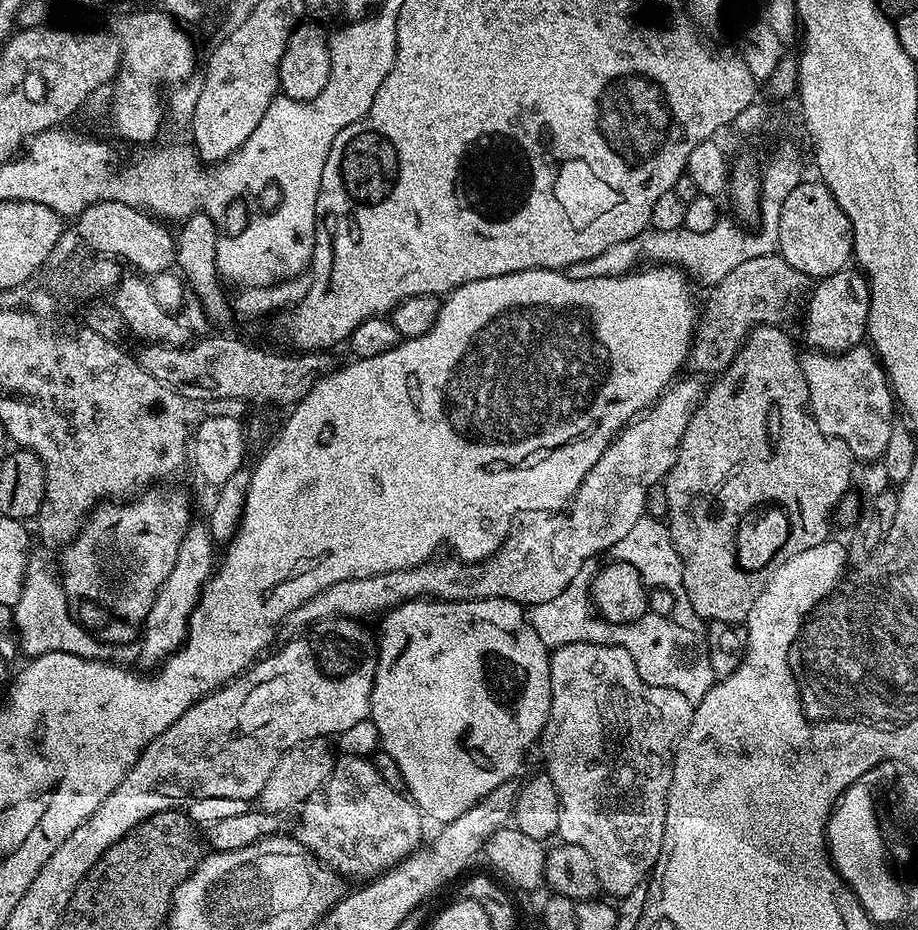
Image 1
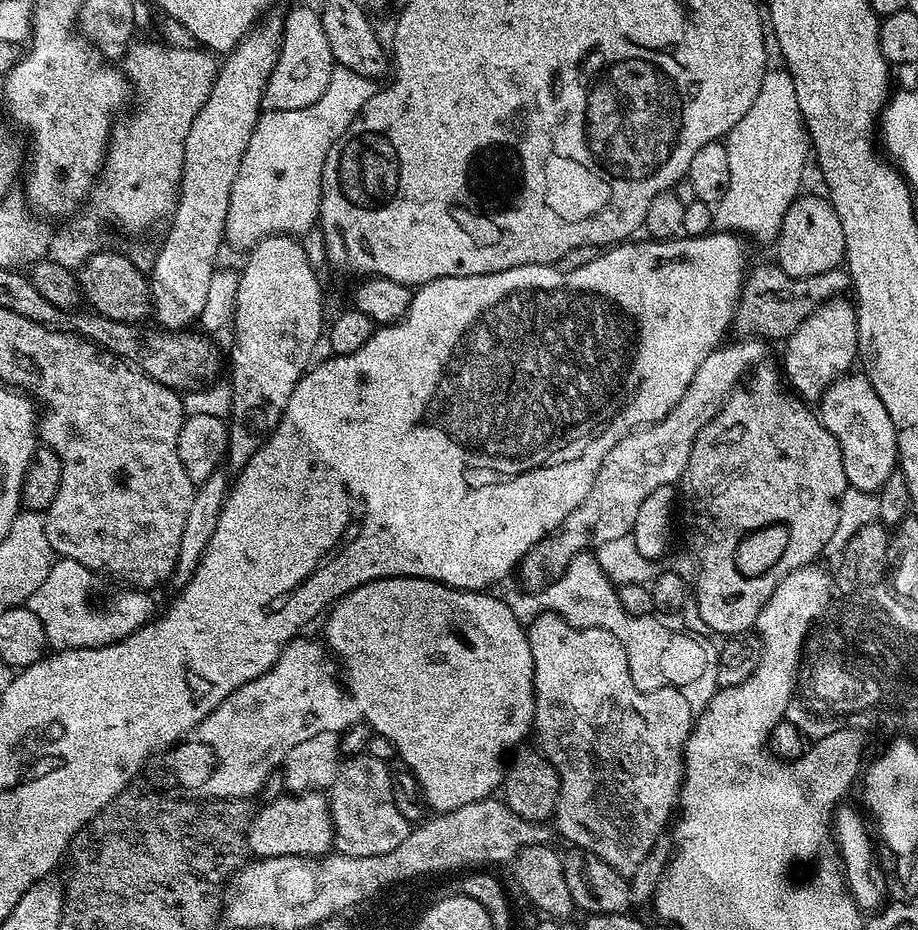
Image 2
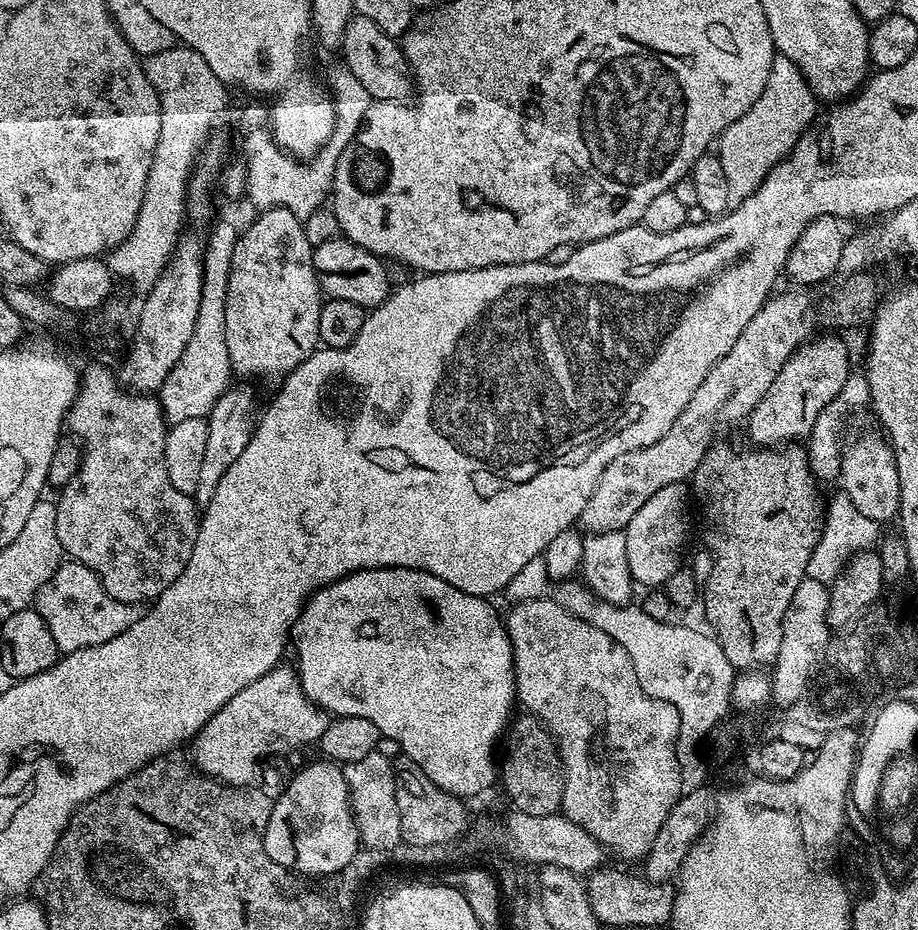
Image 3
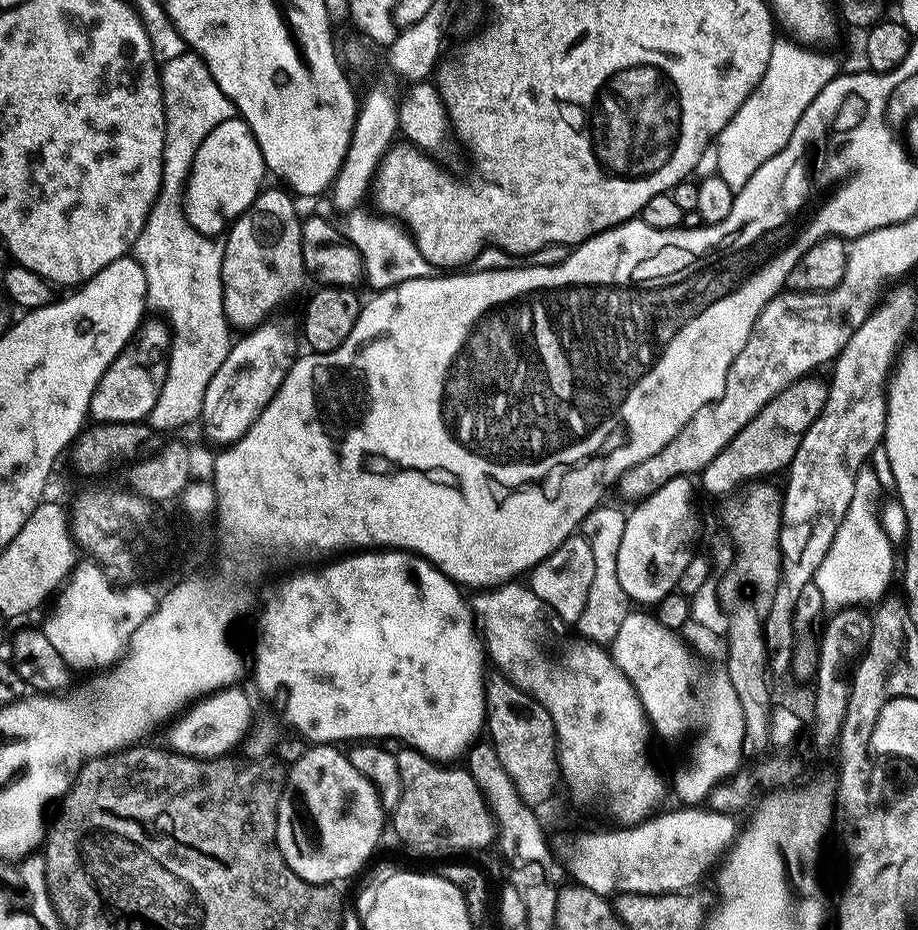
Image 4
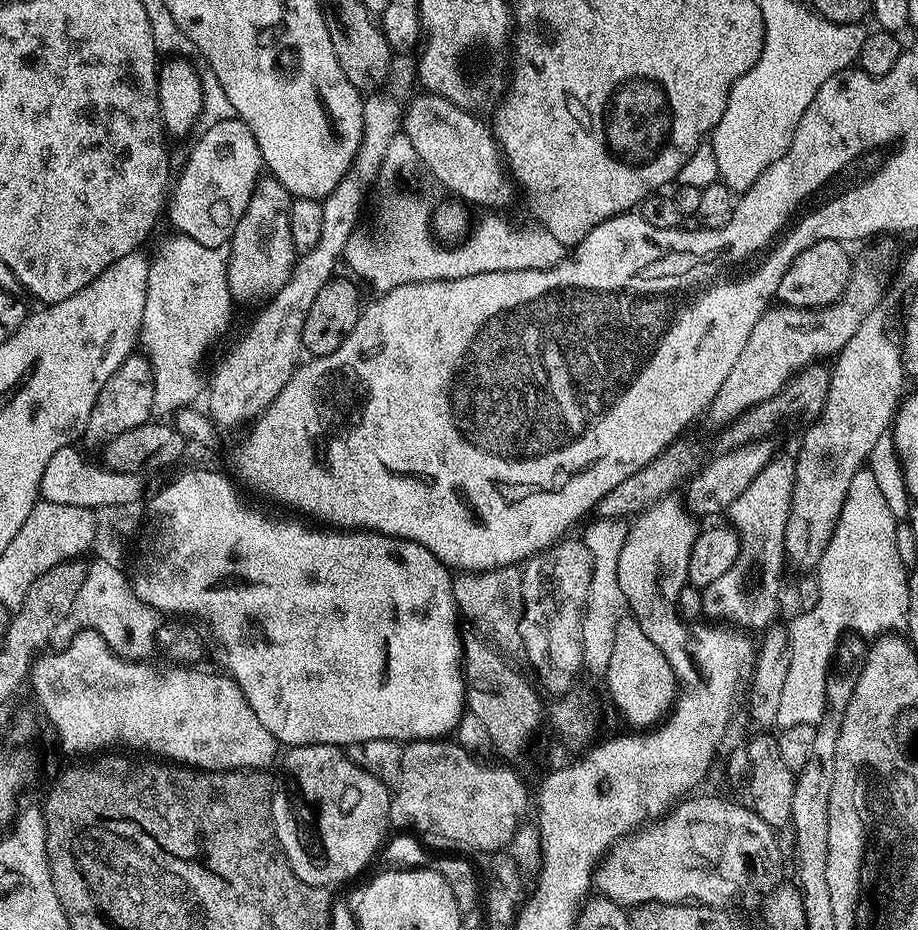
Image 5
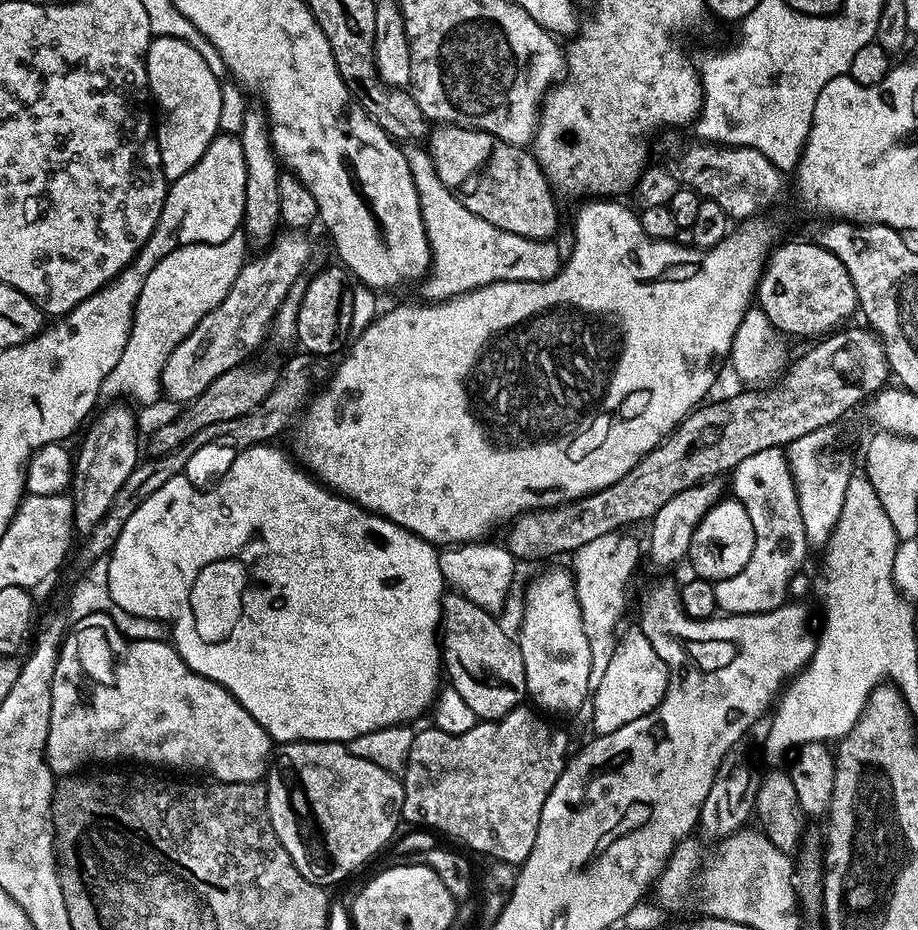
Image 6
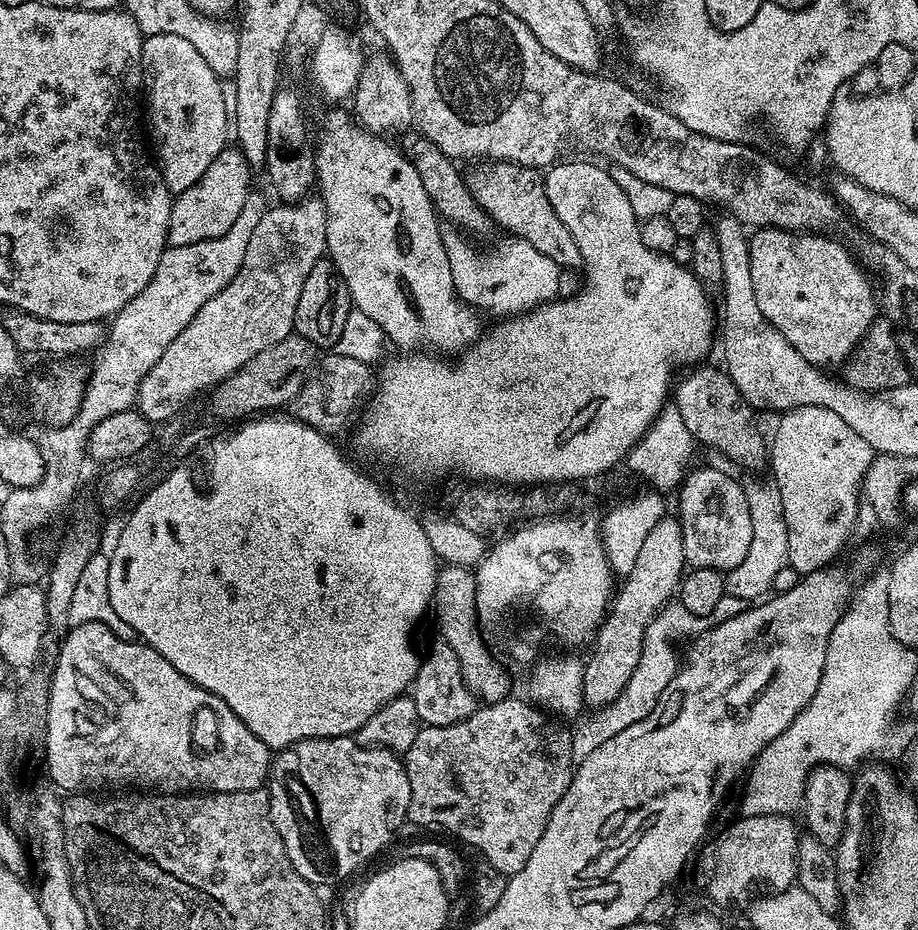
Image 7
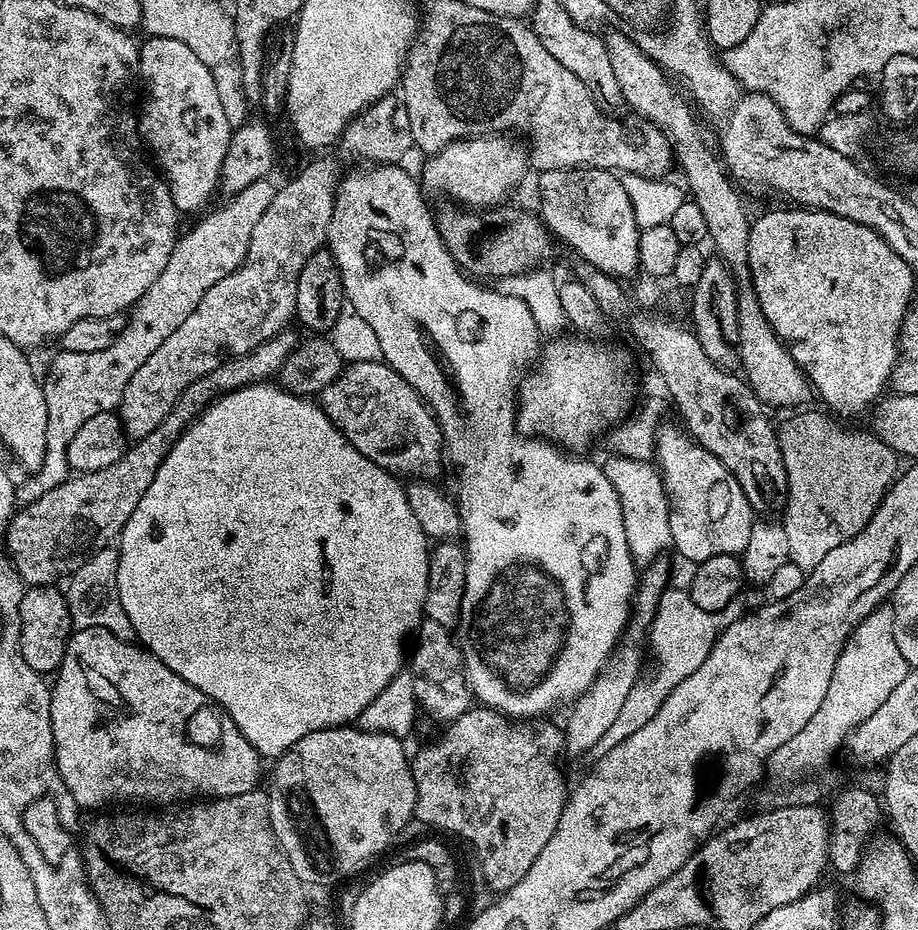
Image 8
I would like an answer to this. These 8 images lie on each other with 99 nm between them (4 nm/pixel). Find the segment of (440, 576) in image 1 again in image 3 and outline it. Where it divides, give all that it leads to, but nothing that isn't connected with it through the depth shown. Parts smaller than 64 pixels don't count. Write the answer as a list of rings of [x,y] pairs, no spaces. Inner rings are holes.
[[[777,291],[768,297],[758,314],[750,318],[738,342],[730,346],[728,353],[706,374],[702,386],[694,390],[694,398],[686,402],[686,410],[678,414],[674,426],[670,426],[654,446],[622,454],[602,470],[602,478],[598,478],[598,486],[594,486],[594,494],[590,494],[590,502],[586,502],[586,510],[582,510],[578,521],[585,533],[618,532],[627,528],[646,498],[658,494],[662,486],[678,484],[691,477],[717,439],[719,428],[739,420],[740,423],[747,421],[770,382],[778,378],[778,370],[782,370],[784,363],[809,339],[812,324],[808,321],[808,296],[804,293],[807,291],[792,291],[796,292]]]

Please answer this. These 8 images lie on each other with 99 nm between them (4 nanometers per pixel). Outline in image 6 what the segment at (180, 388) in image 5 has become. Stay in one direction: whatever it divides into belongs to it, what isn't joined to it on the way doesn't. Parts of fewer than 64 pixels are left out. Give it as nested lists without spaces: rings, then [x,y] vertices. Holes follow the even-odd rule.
[[[237,234],[231,236],[226,242],[221,244],[180,244],[170,254],[166,254],[159,262],[154,266],[154,270],[150,270],[150,274],[146,278],[146,286],[142,286],[142,294],[138,298],[136,303],[136,315],[132,318],[132,328],[128,331],[128,341],[126,346],[122,350],[122,358],[118,358],[118,362],[114,366],[114,370],[110,370],[108,379],[104,381],[104,387],[102,389],[105,397],[108,398],[128,398],[124,396],[133,396],[134,399],[140,400],[141,405],[154,403],[156,399],[161,395],[162,389],[160,386],[160,379],[162,378],[162,372],[166,366],[170,354],[185,340],[188,335],[194,330],[194,326],[198,326],[198,322],[202,322],[202,318],[210,310],[214,310],[222,302],[222,298],[226,298],[226,294],[234,286],[234,282],[238,278],[240,268],[246,263],[246,255],[244,256],[244,244],[246,240],[243,235]]]

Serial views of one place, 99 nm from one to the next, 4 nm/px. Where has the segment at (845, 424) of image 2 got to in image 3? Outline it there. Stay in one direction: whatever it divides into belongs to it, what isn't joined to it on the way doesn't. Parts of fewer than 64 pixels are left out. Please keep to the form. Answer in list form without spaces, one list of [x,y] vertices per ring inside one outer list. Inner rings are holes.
[[[879,431],[876,432],[864,432],[843,445],[838,484],[861,514],[884,526],[887,520],[895,521],[899,517],[900,483],[892,446]]]

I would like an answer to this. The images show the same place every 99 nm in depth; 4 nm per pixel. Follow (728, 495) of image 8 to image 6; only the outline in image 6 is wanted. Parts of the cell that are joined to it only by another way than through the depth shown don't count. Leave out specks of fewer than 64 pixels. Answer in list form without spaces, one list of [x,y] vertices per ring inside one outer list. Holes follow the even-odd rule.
[[[726,498],[712,507],[695,528],[686,558],[697,579],[717,583],[740,572],[749,561],[753,548],[754,528],[745,507],[734,498]]]

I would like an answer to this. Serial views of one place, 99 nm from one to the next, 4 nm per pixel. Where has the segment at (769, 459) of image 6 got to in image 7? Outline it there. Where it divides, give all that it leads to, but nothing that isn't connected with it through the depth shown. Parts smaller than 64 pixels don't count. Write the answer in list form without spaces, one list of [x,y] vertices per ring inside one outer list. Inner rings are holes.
[[[745,483],[743,490],[748,499],[753,538],[741,564],[729,571],[725,577],[727,595],[741,601],[752,598],[756,600],[769,593],[778,572],[790,564],[788,551],[794,547],[793,538],[788,532],[788,519],[784,513],[784,502],[780,497],[779,487],[772,485],[771,488],[768,484]]]

